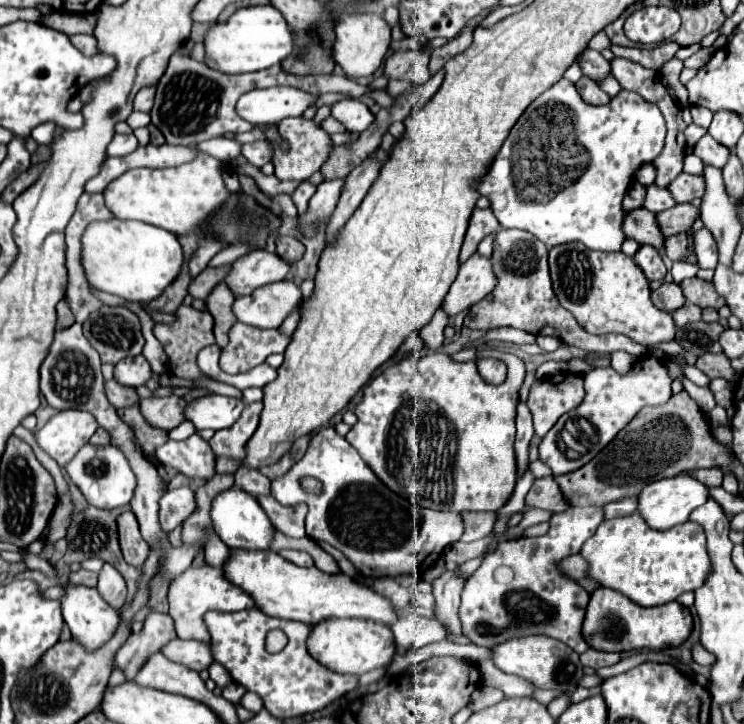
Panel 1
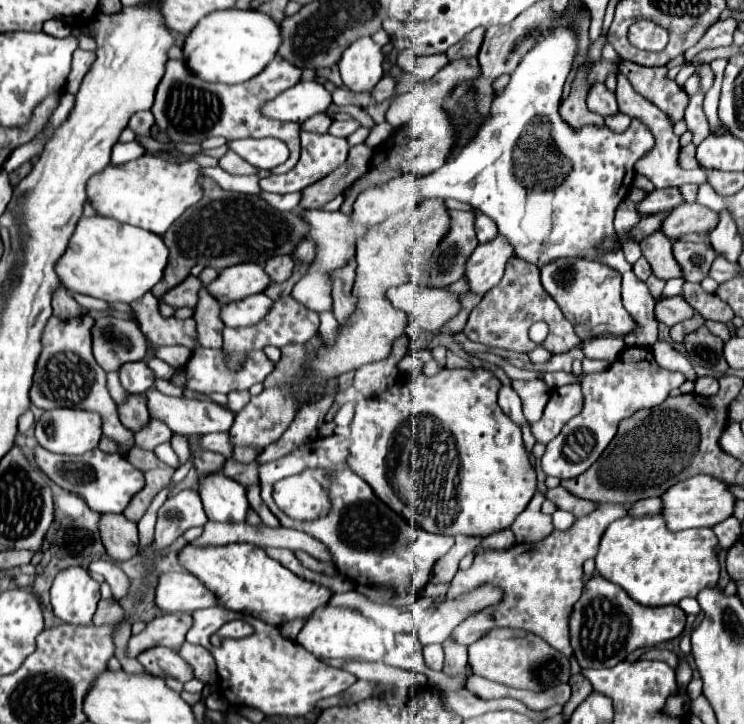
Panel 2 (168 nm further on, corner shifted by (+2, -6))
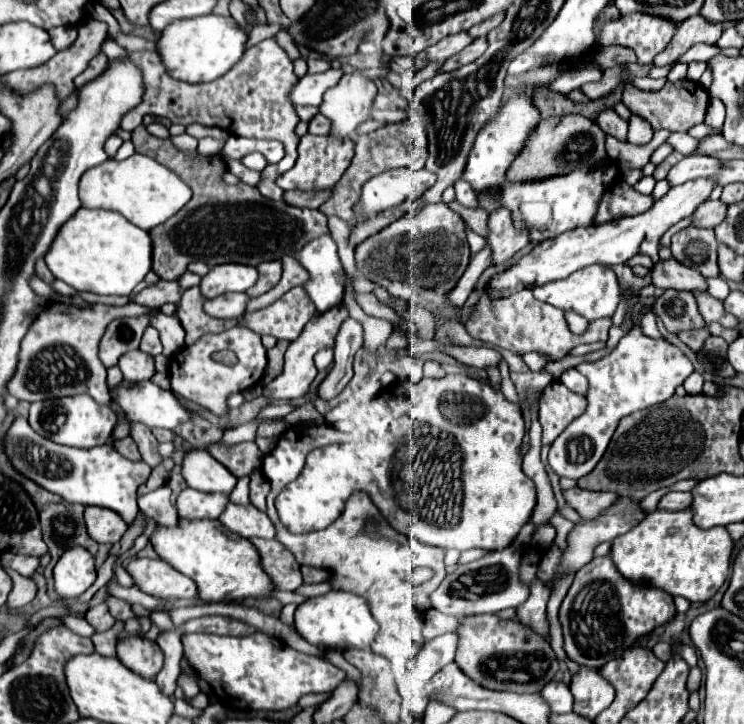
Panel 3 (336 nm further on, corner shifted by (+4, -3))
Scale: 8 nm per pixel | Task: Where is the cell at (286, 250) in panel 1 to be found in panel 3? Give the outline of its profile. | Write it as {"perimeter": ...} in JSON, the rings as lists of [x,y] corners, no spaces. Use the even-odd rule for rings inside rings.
{"perimeter":[[[271,260],[271,262],[263,262],[263,264],[259,264],[257,270],[259,270],[259,280],[257,280],[257,284],[255,284],[253,288],[247,290],[247,294],[249,294],[251,298],[269,292],[269,290],[281,280],[283,266],[281,266],[279,260]]]}

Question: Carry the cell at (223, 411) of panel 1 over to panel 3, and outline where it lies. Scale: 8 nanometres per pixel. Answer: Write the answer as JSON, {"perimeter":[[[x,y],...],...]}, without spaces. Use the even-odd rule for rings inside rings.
{"perimeter":[[[151,380],[137,386],[125,386],[115,390],[117,404],[125,410],[129,422],[143,422],[149,428],[173,430],[191,418],[191,410],[177,398],[177,394],[159,388]]]}

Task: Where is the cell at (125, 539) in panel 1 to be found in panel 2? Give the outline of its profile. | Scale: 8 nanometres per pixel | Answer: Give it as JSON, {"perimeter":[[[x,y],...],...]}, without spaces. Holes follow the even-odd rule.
{"perimeter":[[[101,515],[99,533],[111,559],[127,561],[137,555],[137,525],[125,519],[125,515]]]}

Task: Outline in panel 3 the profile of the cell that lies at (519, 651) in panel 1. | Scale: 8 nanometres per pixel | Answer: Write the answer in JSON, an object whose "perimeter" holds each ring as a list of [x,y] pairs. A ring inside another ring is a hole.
{"perimeter":[[[493,614],[465,618],[457,630],[459,646],[455,662],[481,686],[507,692],[541,692],[559,672],[559,660],[545,638],[515,620],[499,620]]]}

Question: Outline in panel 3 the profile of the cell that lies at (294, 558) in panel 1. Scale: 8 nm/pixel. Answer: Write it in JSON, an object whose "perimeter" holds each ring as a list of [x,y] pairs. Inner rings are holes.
{"perimeter":[[[251,538],[251,542],[261,554],[265,572],[273,578],[273,582],[277,582],[279,590],[297,590],[299,586],[303,586],[303,576],[299,570],[301,566],[281,542],[261,538]]]}

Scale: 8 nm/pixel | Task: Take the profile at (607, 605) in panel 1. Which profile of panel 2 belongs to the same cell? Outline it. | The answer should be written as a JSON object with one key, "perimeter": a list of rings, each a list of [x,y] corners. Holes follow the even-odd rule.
{"perimeter":[[[593,575],[585,583],[579,601],[573,605],[569,629],[573,655],[581,669],[601,669],[625,661],[625,657],[639,647],[653,647],[675,639],[685,629],[685,613],[677,605],[647,609],[647,605],[631,601],[619,585],[611,585],[609,581],[603,581],[603,577]]]}

